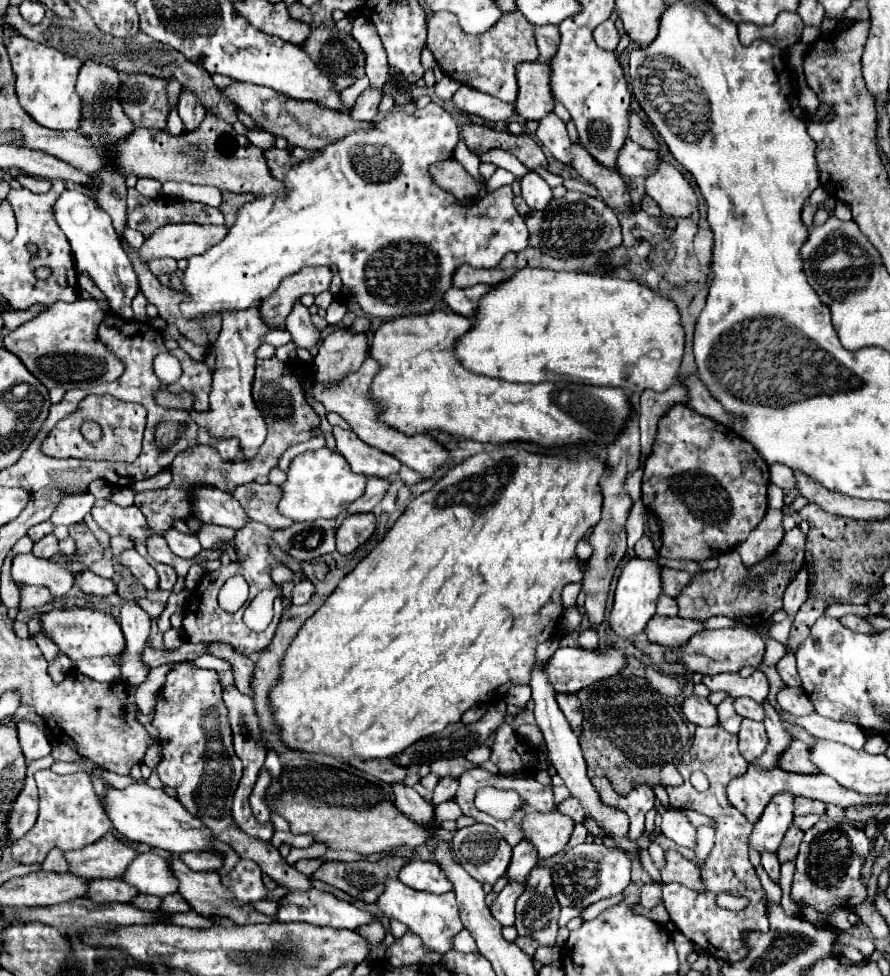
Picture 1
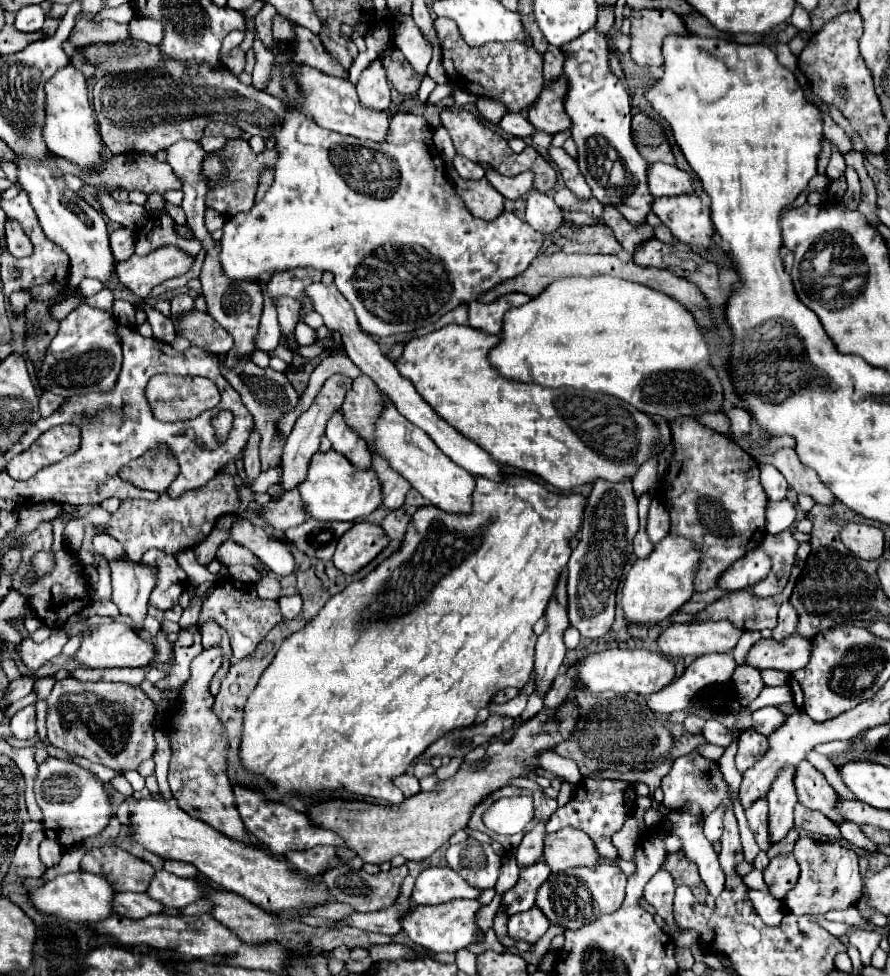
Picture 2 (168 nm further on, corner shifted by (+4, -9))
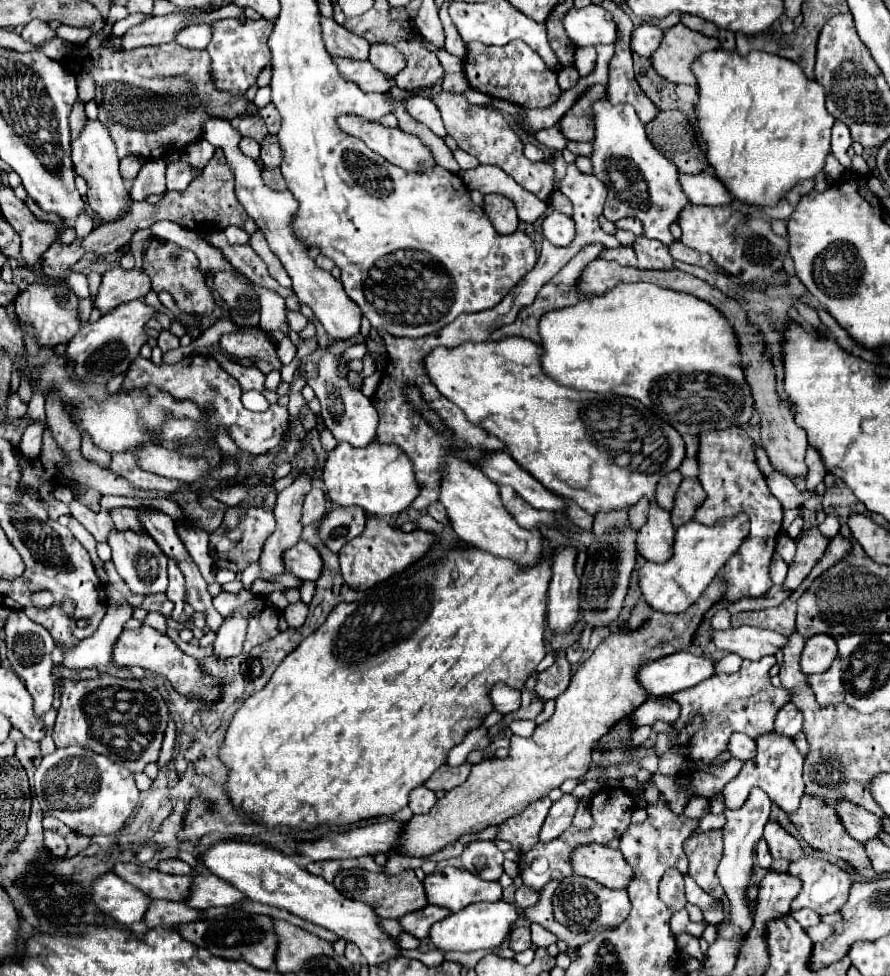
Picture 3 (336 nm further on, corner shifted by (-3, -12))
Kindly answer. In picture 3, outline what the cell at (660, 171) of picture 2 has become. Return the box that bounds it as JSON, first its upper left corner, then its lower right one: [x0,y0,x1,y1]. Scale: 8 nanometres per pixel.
[680,173,732,205]

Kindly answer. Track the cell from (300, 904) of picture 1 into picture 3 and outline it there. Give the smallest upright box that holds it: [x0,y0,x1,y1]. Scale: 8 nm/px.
[398,905,450,939]

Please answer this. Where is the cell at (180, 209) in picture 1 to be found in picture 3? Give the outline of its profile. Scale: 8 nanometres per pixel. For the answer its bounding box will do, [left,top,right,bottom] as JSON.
[144,237,214,315]

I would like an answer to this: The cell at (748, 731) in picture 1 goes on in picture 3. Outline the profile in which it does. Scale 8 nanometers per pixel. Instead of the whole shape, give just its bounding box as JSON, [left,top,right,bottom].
[722,733,804,813]

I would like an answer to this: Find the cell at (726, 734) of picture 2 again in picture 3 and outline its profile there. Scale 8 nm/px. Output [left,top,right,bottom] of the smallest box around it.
[728,733,756,761]

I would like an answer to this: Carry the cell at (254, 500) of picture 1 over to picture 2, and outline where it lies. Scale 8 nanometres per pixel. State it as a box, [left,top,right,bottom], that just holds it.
[257,490,307,532]

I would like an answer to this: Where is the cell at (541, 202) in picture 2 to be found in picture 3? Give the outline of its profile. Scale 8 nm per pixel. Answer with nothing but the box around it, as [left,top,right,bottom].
[542,209,574,247]

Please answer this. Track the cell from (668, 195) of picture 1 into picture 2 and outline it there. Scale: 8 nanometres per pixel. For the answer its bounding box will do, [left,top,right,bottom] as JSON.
[653,194,713,248]

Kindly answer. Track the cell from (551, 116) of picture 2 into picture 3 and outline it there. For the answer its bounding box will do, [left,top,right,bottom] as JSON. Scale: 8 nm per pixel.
[558,85,604,141]

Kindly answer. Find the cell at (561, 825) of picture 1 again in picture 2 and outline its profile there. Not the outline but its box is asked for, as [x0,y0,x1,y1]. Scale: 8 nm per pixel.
[545,828,599,872]

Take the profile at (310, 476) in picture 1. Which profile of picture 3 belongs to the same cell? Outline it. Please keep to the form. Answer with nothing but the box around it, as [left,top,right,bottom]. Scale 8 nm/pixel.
[322,443,418,517]

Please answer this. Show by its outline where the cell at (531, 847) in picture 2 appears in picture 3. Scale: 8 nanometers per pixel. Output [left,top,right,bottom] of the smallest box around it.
[540,795,576,843]

